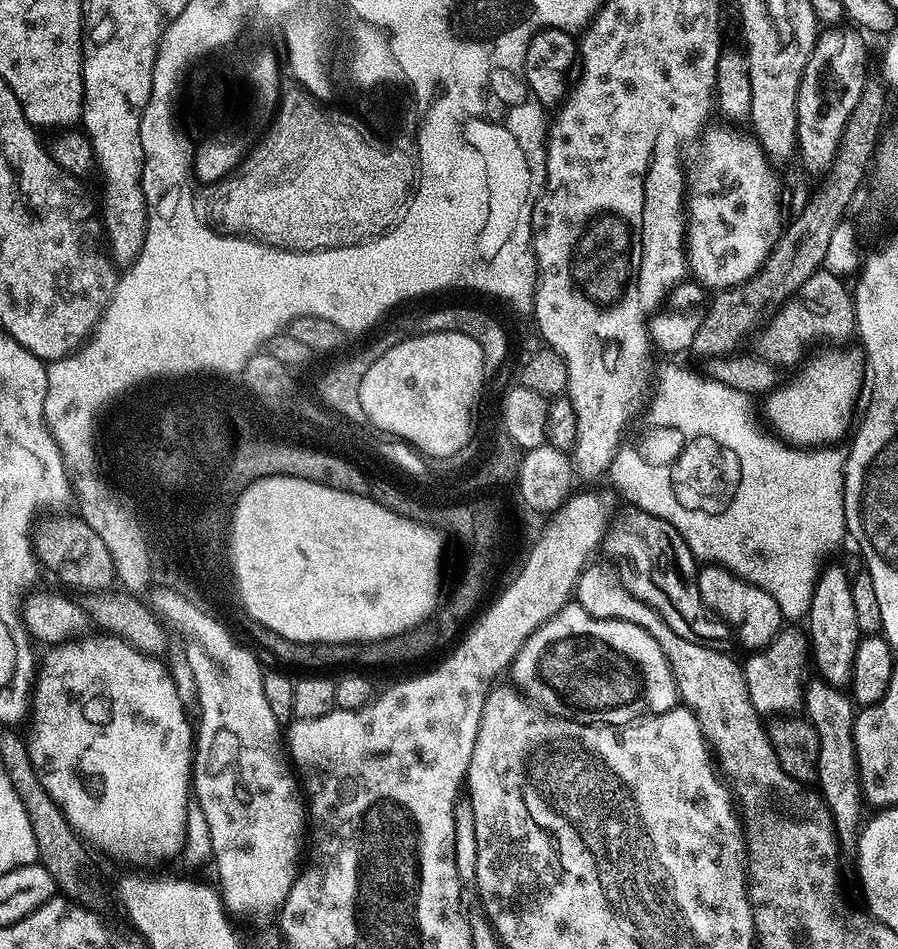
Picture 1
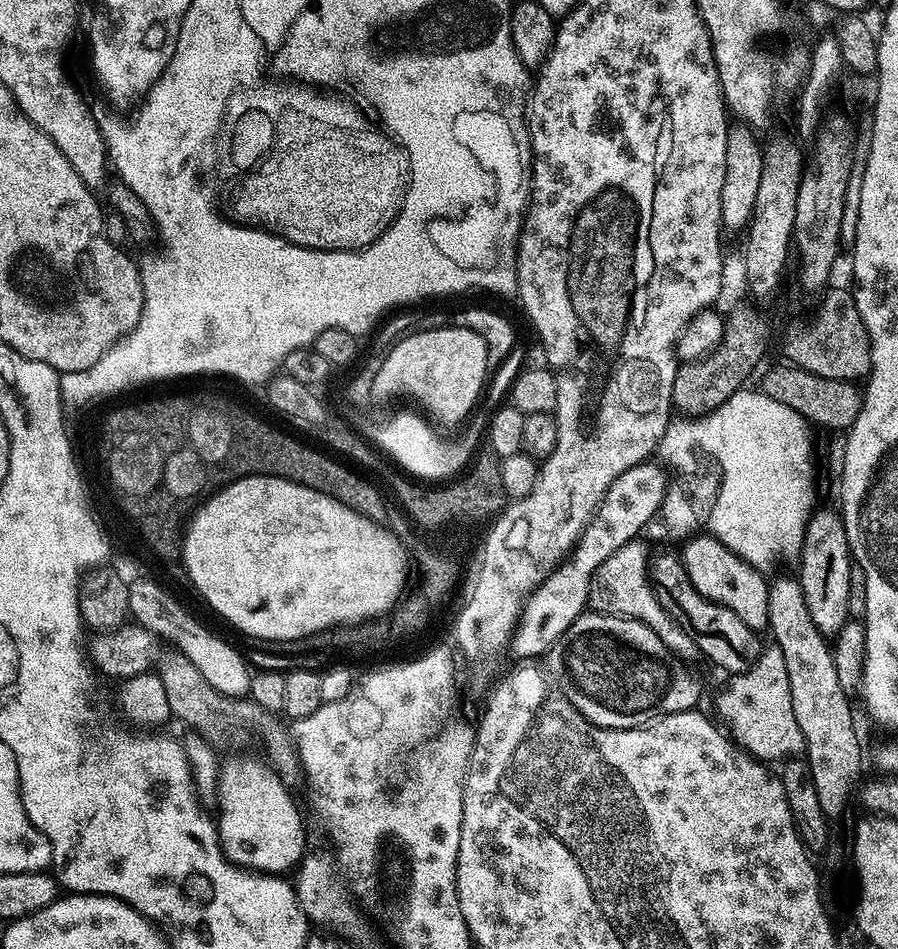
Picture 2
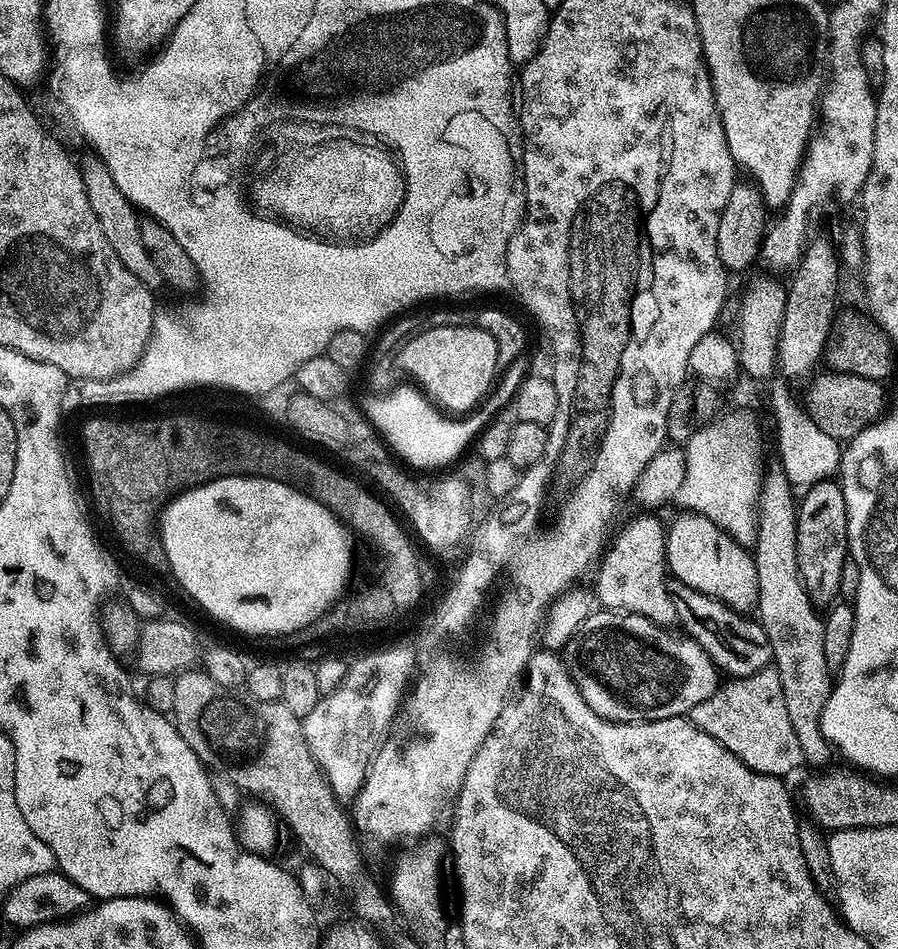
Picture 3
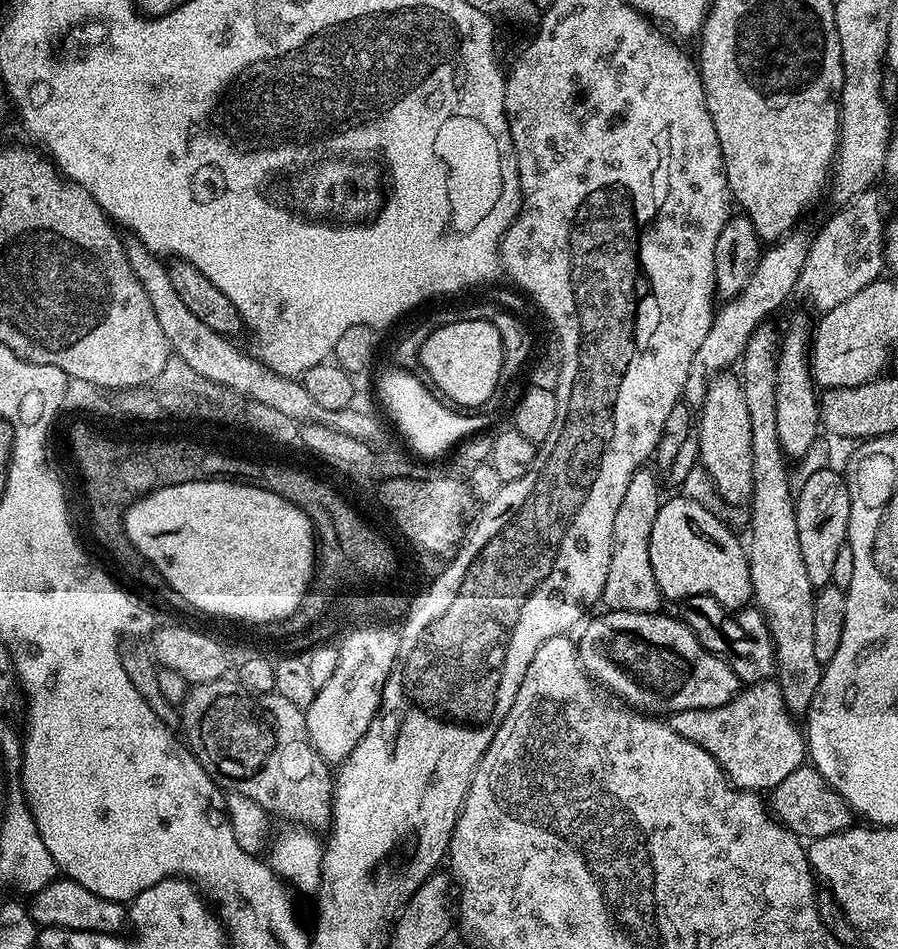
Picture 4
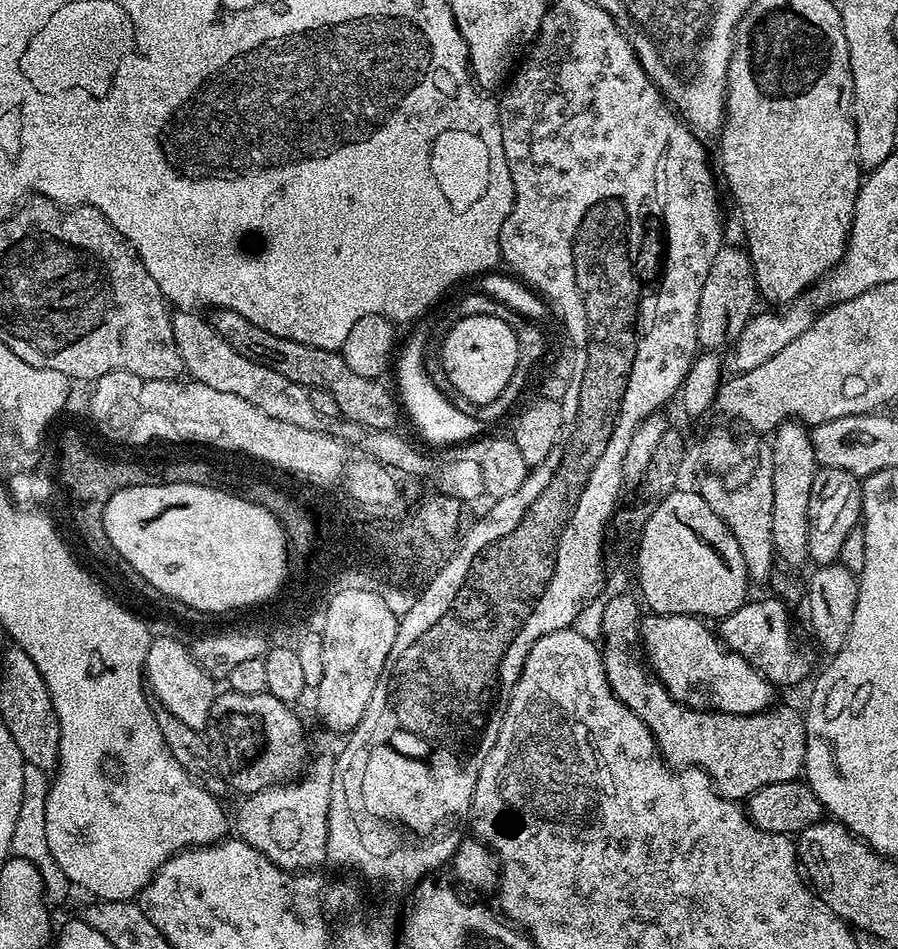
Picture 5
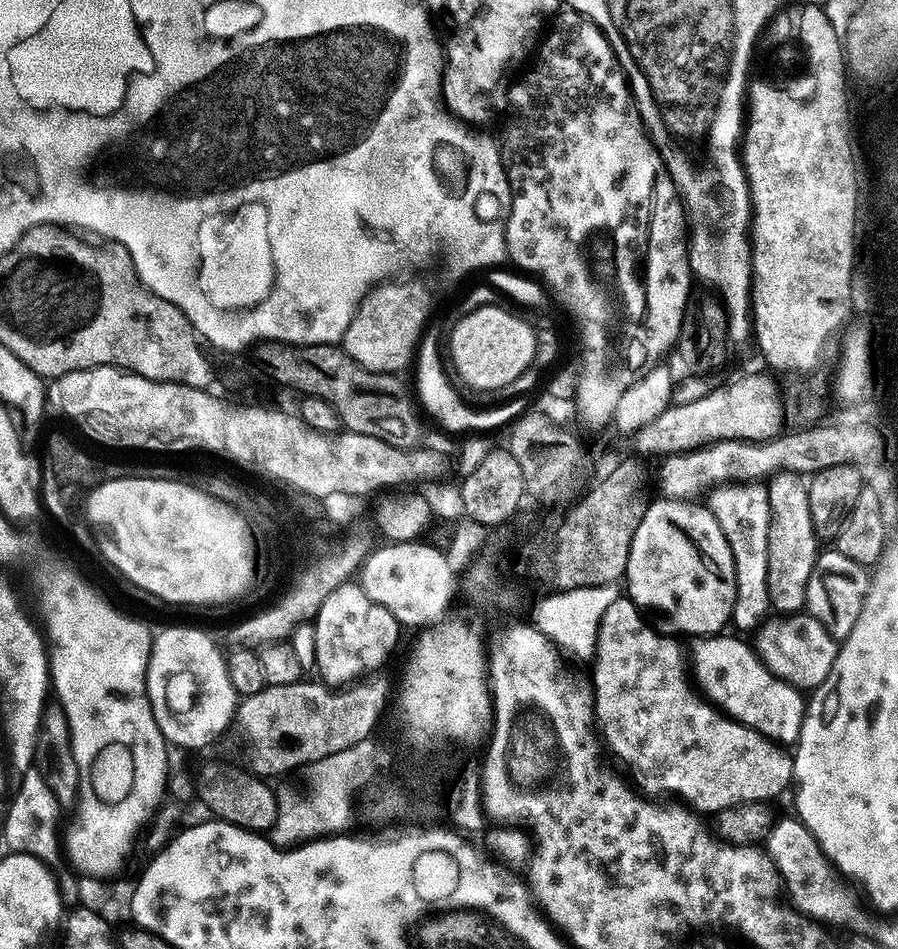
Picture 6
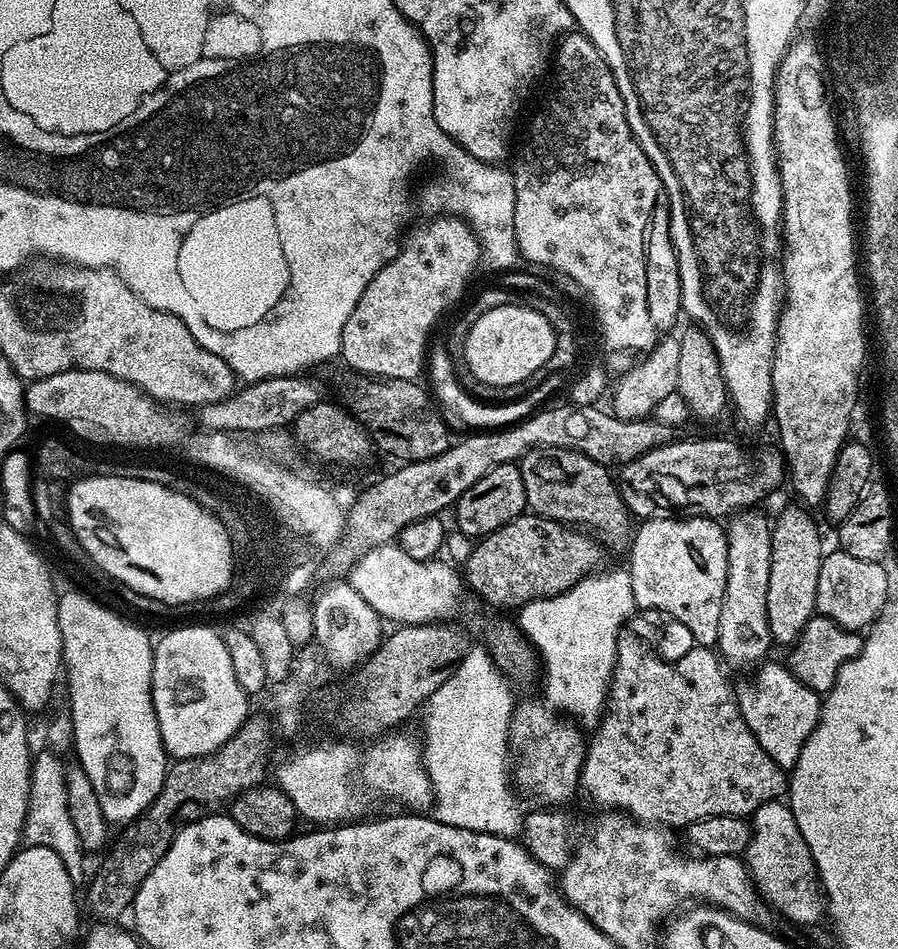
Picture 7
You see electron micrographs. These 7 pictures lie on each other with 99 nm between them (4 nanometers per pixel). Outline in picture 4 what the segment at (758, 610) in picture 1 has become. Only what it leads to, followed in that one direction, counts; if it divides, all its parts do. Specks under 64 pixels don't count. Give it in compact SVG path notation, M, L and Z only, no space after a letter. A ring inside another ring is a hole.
M679 494L673 500L665 499L652 523L650 562L654 566L654 578L665 601L683 602L690 596L714 598L725 610L740 610L752 600L752 579L748 569L748 553L745 545L708 509L707 503Z

